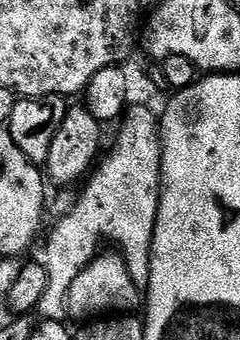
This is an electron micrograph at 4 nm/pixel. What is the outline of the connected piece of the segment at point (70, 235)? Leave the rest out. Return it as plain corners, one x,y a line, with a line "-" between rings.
138,104
135,108
134,105
127,107
120,127
122,129
118,132
118,141
115,142
114,149
97,161
96,167
85,181
87,184
82,197
79,200
77,197
71,203
69,212
57,217
58,221
55,222
54,229
51,230
50,237
42,248
40,262
48,270
48,287
44,290
44,298
40,298
36,312
37,315
42,315
43,321
63,323
69,317
67,298
72,282
76,282
76,278
80,278
82,271
91,264
95,256
99,255
102,243
117,249
132,274
132,282
136,282
138,289
145,290
150,285
150,251
158,217
158,194
162,187
160,120
156,112
154,116
152,109

